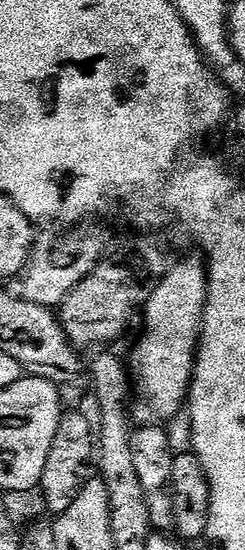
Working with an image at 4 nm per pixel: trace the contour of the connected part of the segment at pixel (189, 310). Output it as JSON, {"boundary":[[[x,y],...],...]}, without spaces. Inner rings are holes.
{"boundary":[[[199,257],[184,258],[177,266],[169,265],[163,278],[159,279],[154,292],[142,307],[144,313],[144,335],[136,342],[136,351],[130,358],[130,374],[134,386],[152,405],[152,410],[160,418],[172,418],[185,409],[188,390],[192,386],[192,370],[196,367],[196,347],[200,340],[200,325],[204,319],[204,305],[208,295],[208,272]]]}

